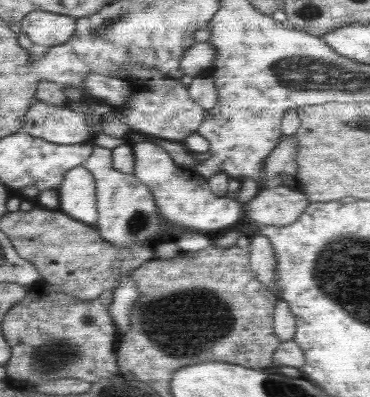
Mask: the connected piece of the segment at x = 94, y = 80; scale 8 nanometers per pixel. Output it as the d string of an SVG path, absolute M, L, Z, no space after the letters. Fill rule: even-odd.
M96 73L84 76L84 84L84 88L93 98L100 98L113 106L126 103L128 97L138 91L134 90L134 84L128 84L126 80Z

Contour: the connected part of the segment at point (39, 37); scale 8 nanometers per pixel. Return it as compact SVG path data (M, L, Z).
M34 10L20 20L20 28L34 45L47 49L64 44L74 34L76 19L54 12Z

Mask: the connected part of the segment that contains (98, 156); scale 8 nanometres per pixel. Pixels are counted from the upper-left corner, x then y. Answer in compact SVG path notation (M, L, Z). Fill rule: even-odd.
M91 142L94 150L81 165L90 171L95 180L98 219L94 228L102 239L120 247L132 248L144 246L152 239L161 240L162 237L168 235L180 235L179 241L184 243L189 250L192 248L202 250L212 245L213 239L206 238L200 232L174 231L166 227L157 216L150 188L142 184L133 174L124 174L116 170L112 164L111 150Z

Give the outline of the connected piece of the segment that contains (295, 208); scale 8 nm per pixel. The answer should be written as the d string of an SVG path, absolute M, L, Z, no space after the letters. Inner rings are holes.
M280 184L268 189L261 188L253 200L243 204L250 220L264 226L289 226L303 213L310 202L299 190Z

